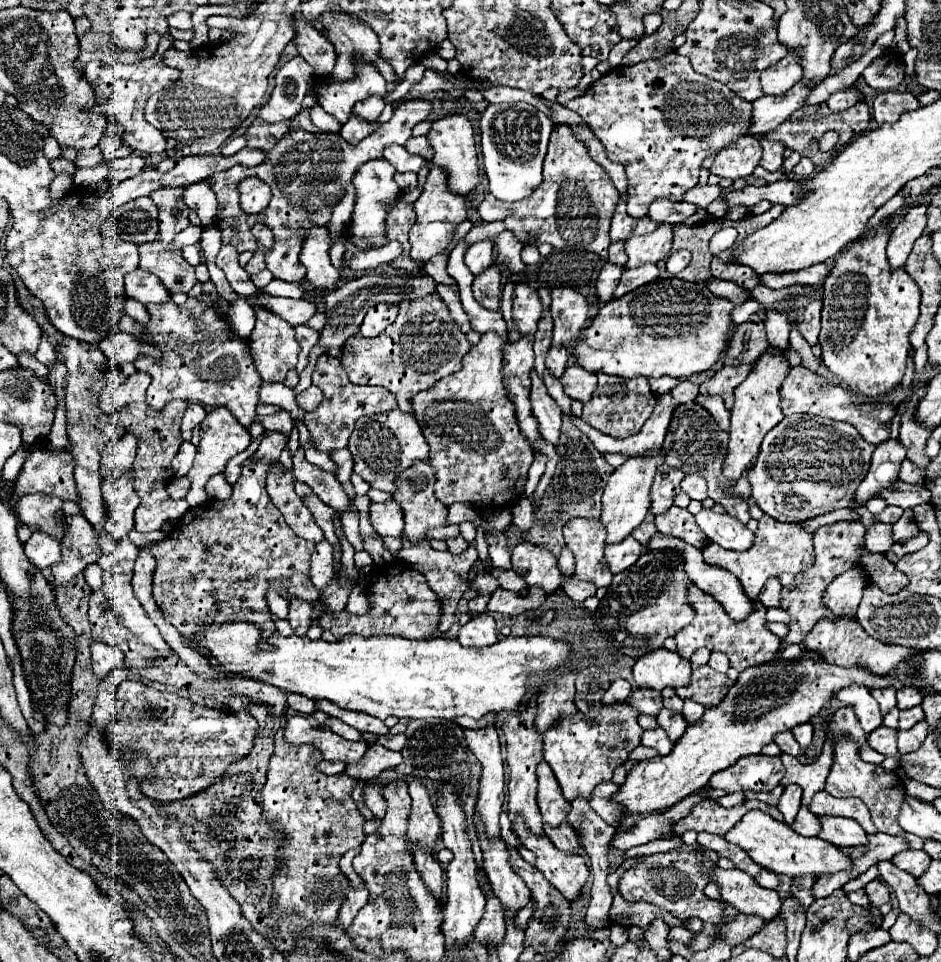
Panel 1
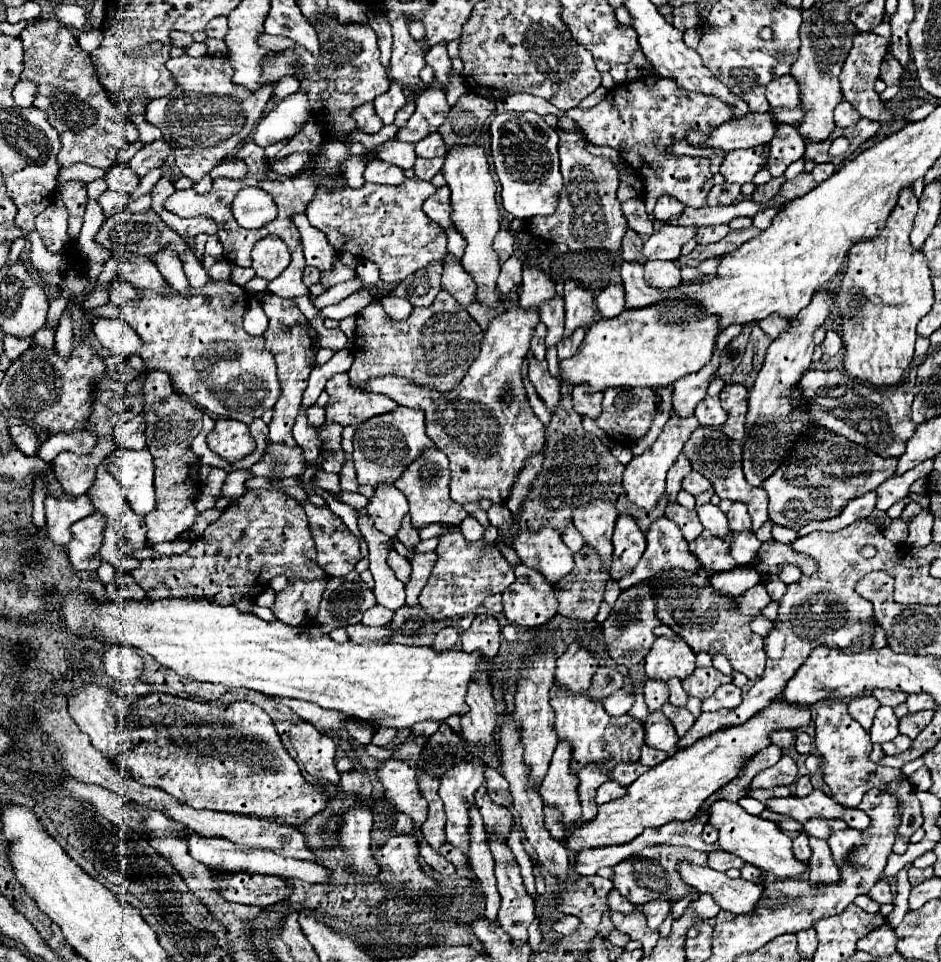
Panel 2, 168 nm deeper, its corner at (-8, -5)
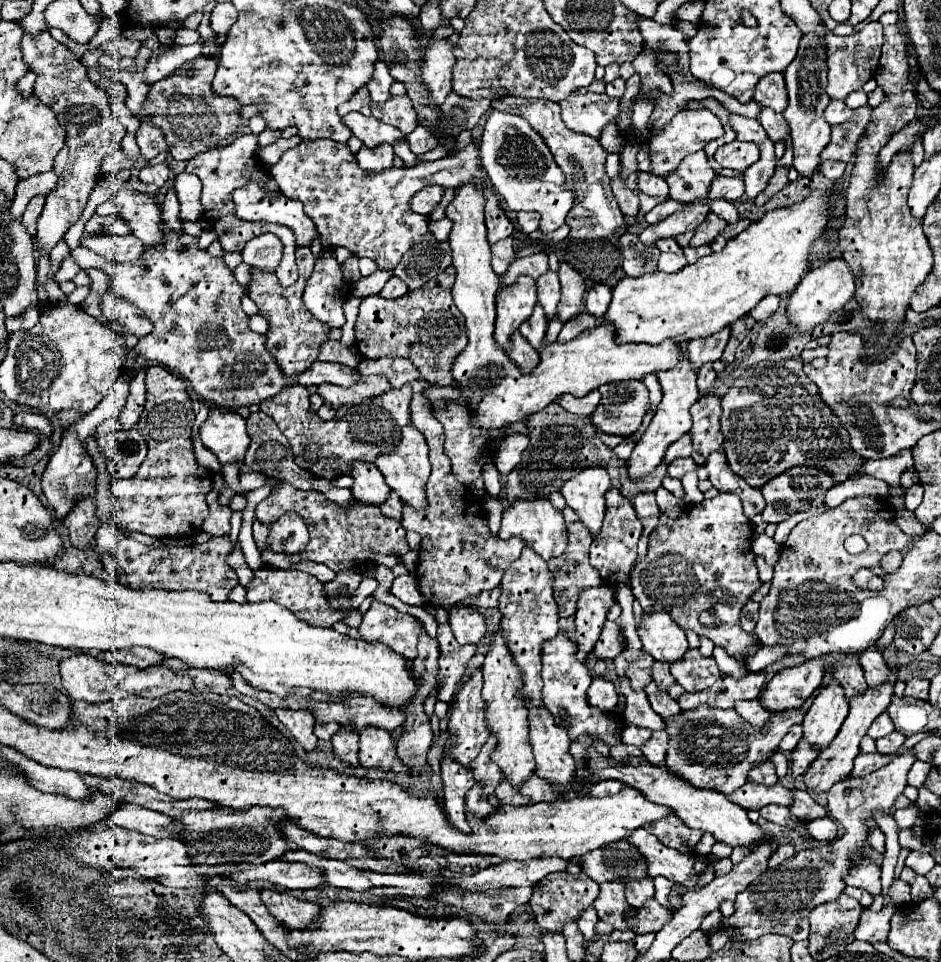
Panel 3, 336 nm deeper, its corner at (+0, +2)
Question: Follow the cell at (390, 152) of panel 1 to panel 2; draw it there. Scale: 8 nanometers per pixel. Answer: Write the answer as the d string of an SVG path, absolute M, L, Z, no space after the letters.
M388 140L382 146L378 146L376 150L378 150L378 158L384 160L384 162L390 162L390 164L402 168L402 170L414 168L414 162L416 162L414 146L406 146L404 142Z

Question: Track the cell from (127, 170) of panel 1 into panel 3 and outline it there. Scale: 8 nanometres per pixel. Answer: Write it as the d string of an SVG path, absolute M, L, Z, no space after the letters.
M142 123L142 125L140 125L140 129L138 129L138 133L136 133L136 141L138 141L140 153L142 153L146 159L152 159L152 157L156 157L158 153L168 151L162 129L156 127L156 125L152 125L152 123Z

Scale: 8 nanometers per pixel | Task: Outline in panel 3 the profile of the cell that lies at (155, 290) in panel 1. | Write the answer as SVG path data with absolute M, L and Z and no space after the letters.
M84 233L80 239L82 247L92 249L98 255L104 255L118 263L136 263L142 257L144 245L138 243L134 235L88 235Z

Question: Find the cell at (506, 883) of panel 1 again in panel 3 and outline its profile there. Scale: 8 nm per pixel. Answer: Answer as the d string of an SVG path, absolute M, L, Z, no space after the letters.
M490 735L488 741L484 743L484 747L480 749L478 757L474 759L474 763L470 763L470 769L474 771L476 781L484 783L484 793L490 795L494 793L494 789L498 787L498 781L502 781L502 769L492 761L492 753L496 747L496 737Z

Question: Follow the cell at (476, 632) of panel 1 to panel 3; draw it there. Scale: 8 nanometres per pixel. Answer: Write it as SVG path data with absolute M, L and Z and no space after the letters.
M458 607L448 609L448 619L454 629L456 641L466 643L478 643L486 633L486 619L478 613L476 607Z

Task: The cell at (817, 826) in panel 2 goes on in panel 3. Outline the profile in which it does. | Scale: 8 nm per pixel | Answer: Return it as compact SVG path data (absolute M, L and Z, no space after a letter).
M792 789L794 793L794 801L790 805L790 811L792 815L796 815L798 819L818 819L818 817L824 817L826 815L826 809L820 807L810 795L808 791L800 791L800 789Z

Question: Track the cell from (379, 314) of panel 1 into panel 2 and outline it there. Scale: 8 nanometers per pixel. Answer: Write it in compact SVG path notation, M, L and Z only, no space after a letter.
M382 296L380 298L380 304L386 312L386 316L392 320L392 322L400 322L400 320L406 320L412 312L412 306L410 302L402 300L402 298L394 298L394 296Z

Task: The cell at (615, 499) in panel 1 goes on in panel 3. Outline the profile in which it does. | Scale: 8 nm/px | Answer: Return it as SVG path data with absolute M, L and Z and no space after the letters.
M686 347L682 349L678 365L674 369L668 369L668 371L658 371L656 377L658 377L658 381L662 385L662 401L660 401L660 405L656 409L656 415L654 415L652 423L648 425L646 433L636 443L636 447L632 451L632 457L628 459L628 471L630 471L632 479L640 479L640 477L652 473L660 465L668 445L674 443L676 439L680 439L686 431L690 431L690 427L692 427L690 407L700 399L698 387L696 387L696 371L694 371L694 367L692 367L692 363L688 359Z

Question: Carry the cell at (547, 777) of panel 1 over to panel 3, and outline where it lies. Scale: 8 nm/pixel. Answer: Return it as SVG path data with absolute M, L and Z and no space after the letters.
M526 703L526 707L530 711L528 725L530 725L530 745L536 759L536 773L542 775L542 779L546 779L550 785L570 783L570 779L574 779L576 773L576 763L574 757L570 755L570 737L566 727L562 727L562 723L558 723L548 709L534 707L530 703Z

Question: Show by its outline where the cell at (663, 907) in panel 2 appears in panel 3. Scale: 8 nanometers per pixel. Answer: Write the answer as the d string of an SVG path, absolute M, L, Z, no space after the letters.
M650 877L626 883L626 901L632 907L642 907L646 897L654 897L654 883Z

